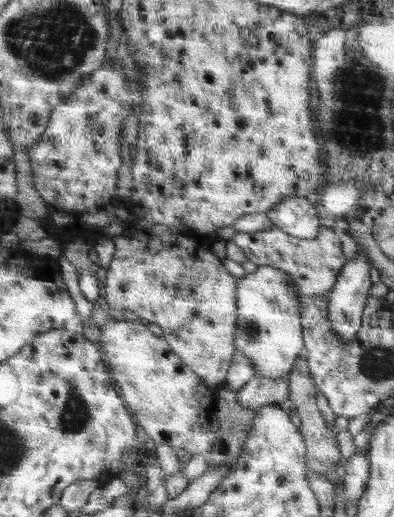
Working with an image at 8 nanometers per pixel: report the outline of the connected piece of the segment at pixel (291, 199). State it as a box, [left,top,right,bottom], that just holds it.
[265,196,322,239]

